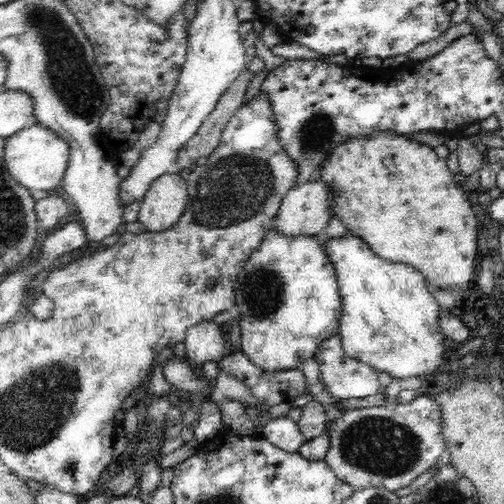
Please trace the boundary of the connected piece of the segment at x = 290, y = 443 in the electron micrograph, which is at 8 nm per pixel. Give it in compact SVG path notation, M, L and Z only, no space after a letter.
M287 415L270 418L261 430L263 439L276 449L285 449L286 452L299 452L300 446L306 442L297 422Z

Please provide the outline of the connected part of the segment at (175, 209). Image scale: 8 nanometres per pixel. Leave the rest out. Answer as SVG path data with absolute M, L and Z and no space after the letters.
M163 174L152 182L144 195L137 220L144 225L144 231L164 232L178 222L186 210L188 200L185 174Z

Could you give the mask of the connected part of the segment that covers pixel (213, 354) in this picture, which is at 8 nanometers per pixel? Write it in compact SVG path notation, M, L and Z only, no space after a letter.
M202 320L200 324L188 330L184 340L186 361L193 367L206 364L206 362L222 361L228 354L226 340L221 326L210 320Z

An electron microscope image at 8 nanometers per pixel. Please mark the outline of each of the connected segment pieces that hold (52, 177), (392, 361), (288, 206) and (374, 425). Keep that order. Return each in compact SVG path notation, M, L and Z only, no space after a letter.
M40 123L18 131L5 139L4 162L12 178L28 190L52 191L61 188L61 182L66 174L66 166L70 156L70 145L54 134L54 131L42 127Z
M349 234L322 237L322 250L336 271L342 298L338 334L346 357L388 373L392 379L420 377L426 382L447 371L451 363L439 324L441 309L421 272L413 265L376 256L365 240Z
M320 179L294 185L282 198L272 227L290 238L318 236L334 215L330 204L330 187Z
M417 395L409 403L393 406L346 409L340 418L327 422L330 448L323 461L354 491L370 487L396 491L436 465L446 447L440 422L442 411L430 395Z

